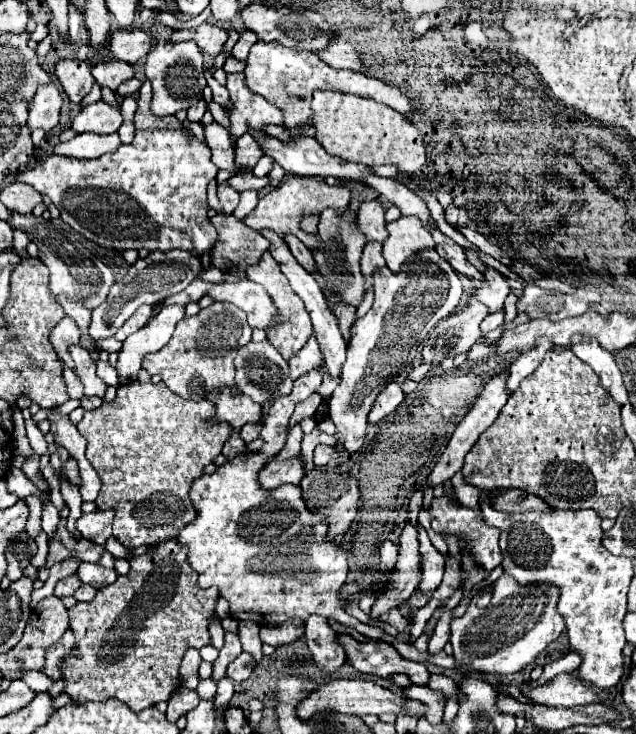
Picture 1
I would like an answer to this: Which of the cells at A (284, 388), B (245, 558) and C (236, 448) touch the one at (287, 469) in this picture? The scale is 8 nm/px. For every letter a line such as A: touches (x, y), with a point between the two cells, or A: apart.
A: apart
B: touches (276, 486)
C: apart

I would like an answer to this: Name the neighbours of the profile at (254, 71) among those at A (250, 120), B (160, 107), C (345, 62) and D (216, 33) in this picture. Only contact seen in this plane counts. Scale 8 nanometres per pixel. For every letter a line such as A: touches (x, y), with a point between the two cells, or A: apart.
A: touches (263, 97)
B: apart
C: touches (334, 67)
D: apart

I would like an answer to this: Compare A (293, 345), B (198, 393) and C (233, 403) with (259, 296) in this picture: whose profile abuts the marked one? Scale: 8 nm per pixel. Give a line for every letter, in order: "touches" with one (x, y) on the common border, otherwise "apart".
A: touches (269, 298)
B: touches (239, 308)
C: apart

